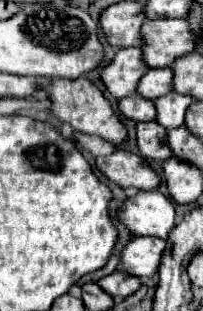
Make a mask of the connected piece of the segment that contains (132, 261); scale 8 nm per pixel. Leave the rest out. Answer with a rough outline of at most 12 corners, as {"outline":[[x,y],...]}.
{"outline":[[134,237],[122,251],[130,275],[152,277],[166,251],[158,237]]}

